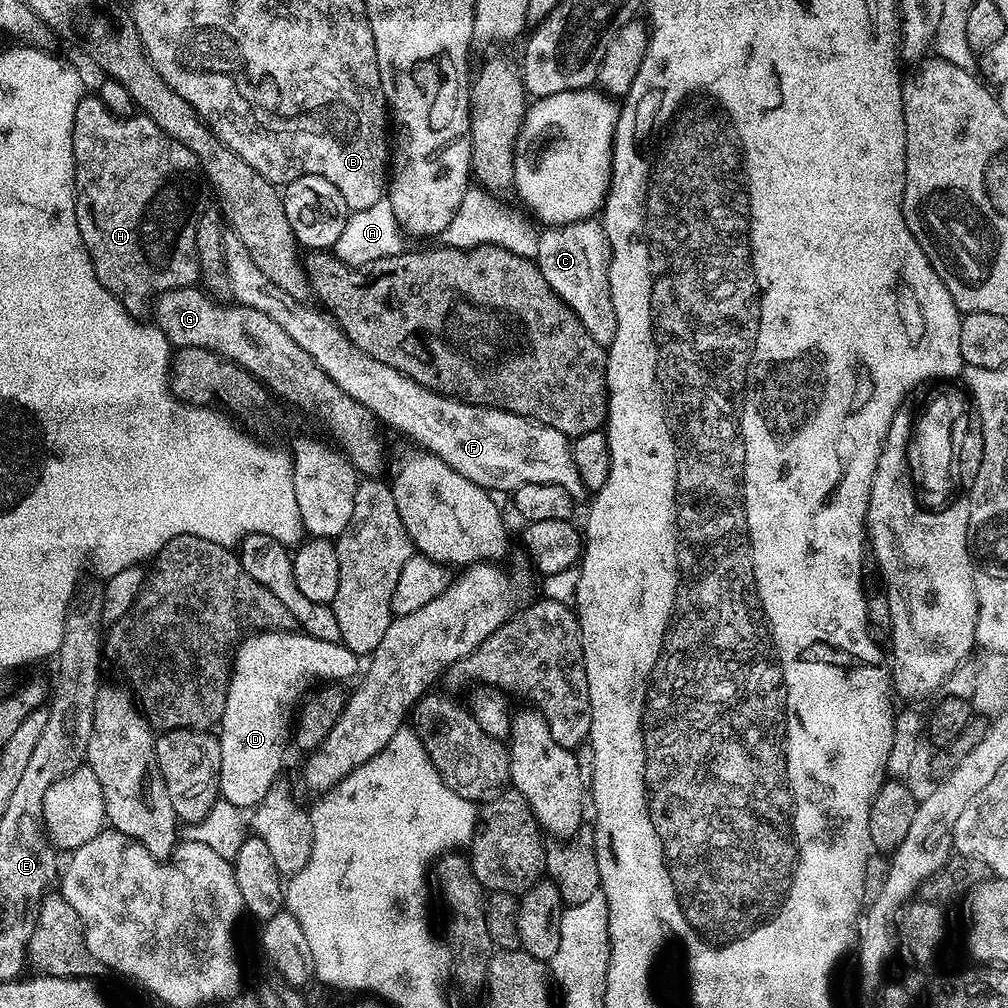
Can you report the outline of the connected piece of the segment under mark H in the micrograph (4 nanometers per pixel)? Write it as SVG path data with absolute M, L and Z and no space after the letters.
M88 94L81 95L76 113L74 114L74 126L72 127L72 149L76 159L76 217L78 218L78 230L82 234L82 242L92 259L92 265L96 271L98 282L110 290L118 298L120 305L126 309L130 315L140 318L143 312L149 311L150 305L157 297L163 295L169 290L178 290L179 288L191 288L201 279L200 262L198 260L198 246L196 245L196 231L198 230L198 218L202 218L204 209L209 207L210 188L206 183L206 177L202 170L202 162L182 142L178 142L170 134L163 132L150 118L143 114L135 116L115 116L100 101L99 95Z

